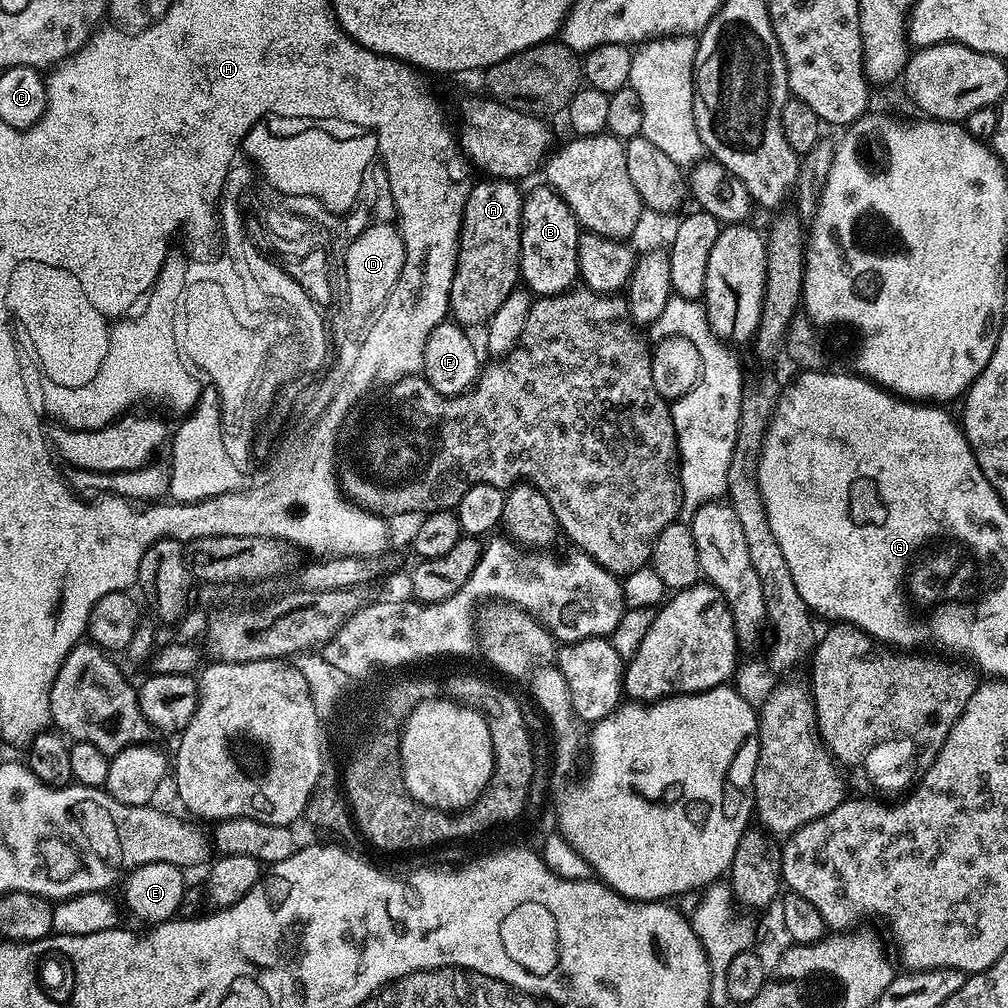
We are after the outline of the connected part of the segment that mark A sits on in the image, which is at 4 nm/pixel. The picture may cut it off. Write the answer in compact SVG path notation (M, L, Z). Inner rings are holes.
M480 178L468 189L460 223L456 269L448 295L450 316L461 326L487 325L489 318L521 283L520 231L525 197L510 180Z

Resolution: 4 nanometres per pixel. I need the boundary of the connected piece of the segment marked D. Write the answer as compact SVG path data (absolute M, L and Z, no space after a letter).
M373 221L363 232L349 241L344 260L344 274L348 296L347 307L355 316L371 317L379 311L405 264L405 243L399 227L391 221Z

